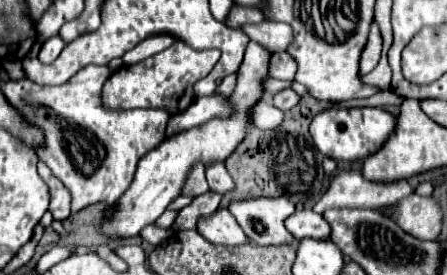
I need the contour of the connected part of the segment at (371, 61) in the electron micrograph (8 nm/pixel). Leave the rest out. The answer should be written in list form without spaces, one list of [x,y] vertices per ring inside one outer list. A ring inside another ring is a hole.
[[[375,23],[371,27],[371,33],[369,33],[369,41],[367,41],[367,45],[361,53],[361,75],[367,75],[379,63],[381,47],[383,47],[383,39],[381,39],[381,33],[379,33],[379,25]]]

